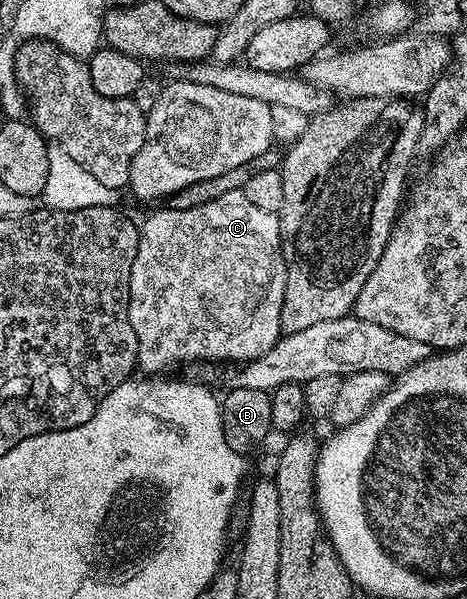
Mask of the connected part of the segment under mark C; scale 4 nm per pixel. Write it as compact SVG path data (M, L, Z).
M238 191L238 192L231 192L231 193L225 193L225 194L223 194L223 196L222 196L222 197L219 197L219 198L215 198L215 199L214 199L214 200L213 200L213 201L209 201L209 202L207 202L207 203L206 203L206 204L205 204L205 205L199 205L199 206L195 206L195 207L194 207L194 208L193 208L193 209L175 209L175 208L173 208L173 207L170 207L170 206L165 206L165 207L164 207L164 208L165 208L165 209L163 209L163 210L162 210L162 212L157 212L157 213L155 213L155 214L154 214L154 216L149 216L149 217L147 217L147 218L146 218L146 220L145 220L145 225L144 225L144 224L143 224L143 223L142 223L142 224L141 224L141 225L140 225L140 228L139 228L139 231L140 231L140 233L141 233L141 237L140 237L140 238L139 238L139 246L138 246L138 247L137 247L137 253L136 253L136 254L135 254L135 262L134 262L134 263L133 263L133 265L132 265L132 266L131 266L131 286L130 286L130 287L129 287L129 321L130 321L130 322L131 322L131 330L135 330L135 338L136 338L136 339L137 339L137 363L138 363L138 365L140 365L140 367L141 367L141 368L142 368L142 369L143 369L143 368L144 368L144 367L145 367L145 368L146 368L146 370L147 370L147 371L149 371L149 372L146 372L146 373L149 373L149 374L157 374L157 373L160 373L160 372L157 372L157 371L159 371L159 370L160 370L160 368L171 368L171 367L173 367L173 366L174 366L174 365L175 365L175 364L189 364L189 363L191 363L191 362L192 362L192 360L237 360L237 361L233 361L233 362L244 362L244 361L246 361L246 360L254 360L254 359L255 359L255 358L259 358L259 357L260 357L260 356L262 356L262 355L263 355L263 354L267 354L267 350L271 350L271 346L275 346L275 342L276 342L276 341L277 341L277 340L280 340L280 339L281 339L281 337L282 337L282 335L283 335L283 333L282 333L282 331L281 331L281 315L282 315L282 314L283 314L283 298L284 298L284 297L285 297L285 259L284 259L284 258L283 258L283 250L282 250L282 249L281 249L281 221L280 221L280 219L279 219L279 216L278 216L278 213L275 213L275 212L268 212L268 211L267 211L267 210L259 210L259 206L255 206L255 205L254 205L254 204L252 204L252 203L251 203L251 202L250 202L250 201L249 201L249 200L248 200L248 199L247 199L247 197L245 197L245 194L244 194L244 191Z

